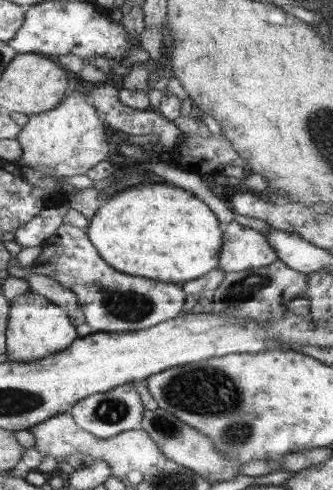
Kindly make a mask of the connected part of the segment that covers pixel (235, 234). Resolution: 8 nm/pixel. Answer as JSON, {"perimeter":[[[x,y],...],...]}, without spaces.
{"perimeter":[[[237,222],[227,223],[220,269],[230,274],[278,262],[278,252],[265,233]]]}

